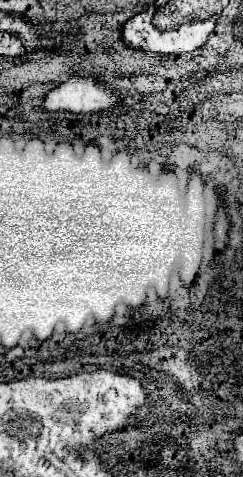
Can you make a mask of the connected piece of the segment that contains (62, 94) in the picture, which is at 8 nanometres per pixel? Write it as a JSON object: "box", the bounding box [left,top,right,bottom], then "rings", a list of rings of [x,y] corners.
{"box":[45,75,119,113],"rings":[[[71,75],[67,83],[59,85],[45,97],[47,111],[71,111],[71,113],[93,113],[99,109],[113,107],[119,101],[115,93],[95,83],[91,77]]]}

